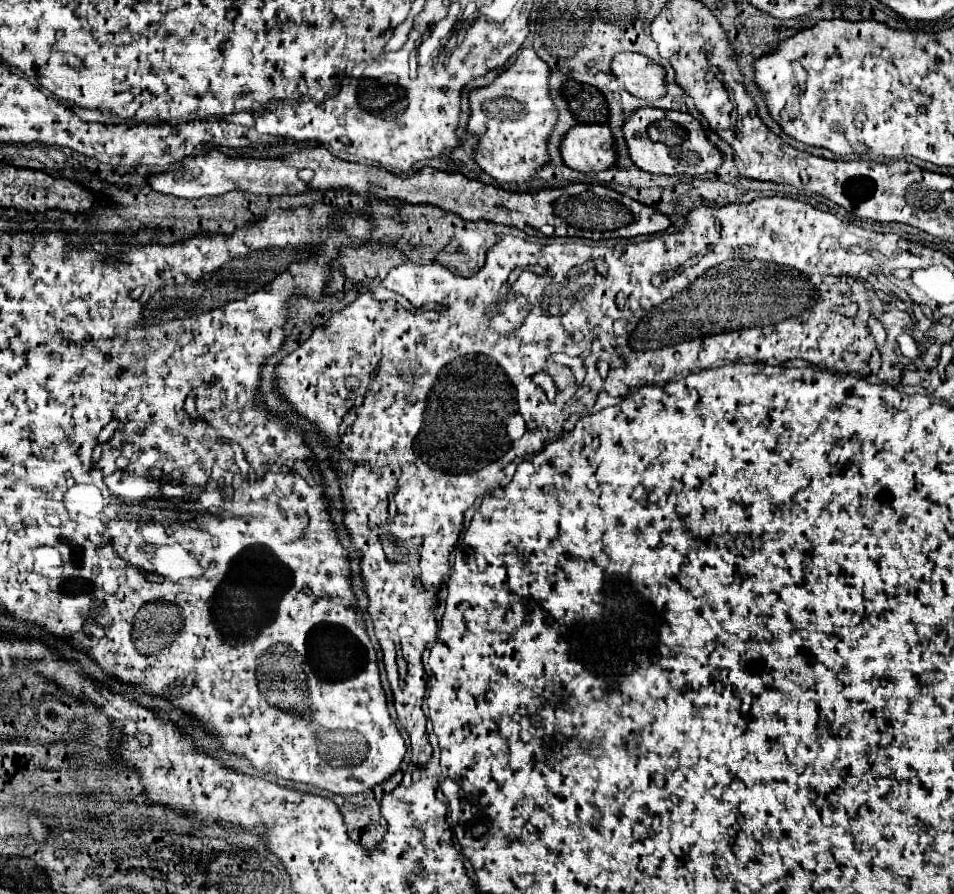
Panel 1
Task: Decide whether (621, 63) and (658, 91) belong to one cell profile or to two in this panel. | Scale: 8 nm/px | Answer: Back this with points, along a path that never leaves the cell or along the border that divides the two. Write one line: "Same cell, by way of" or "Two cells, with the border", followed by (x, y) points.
Same cell, by way of (641, 79)

